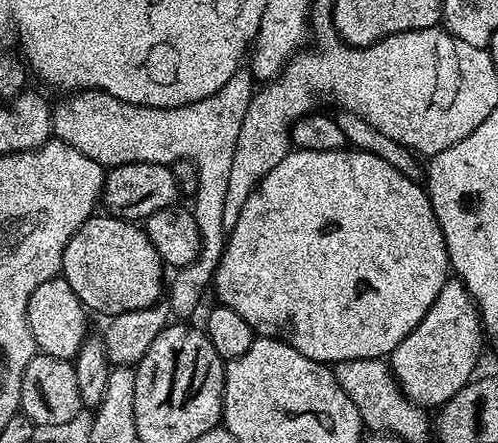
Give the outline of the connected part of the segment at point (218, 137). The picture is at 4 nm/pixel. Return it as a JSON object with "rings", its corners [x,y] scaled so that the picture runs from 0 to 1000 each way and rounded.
{"rings":[[[498,156],[478,158],[440,208],[400,226],[392,235],[353,239],[351,244],[303,244],[301,239],[273,239],[261,230],[239,226],[231,217],[211,212],[205,203],[165,203],[149,210],[133,230],[122,230],[104,242],[106,253],[106,312],[116,321],[143,325],[143,334],[167,343],[181,361],[191,361],[203,375],[225,379],[247,370],[293,366],[295,370],[327,370],[339,375],[351,361],[384,361],[400,379],[400,424],[392,440],[392,481],[400,506],[404,533],[402,573],[380,600],[361,603],[355,619],[337,630],[335,684],[341,702],[355,709],[357,720],[380,722],[396,700],[404,670],[428,643],[428,623],[440,605],[440,587],[448,549],[456,535],[456,515],[448,506],[448,460],[456,454],[456,413],[464,400],[464,370],[472,361],[472,316],[480,316],[480,289],[488,289],[488,262],[496,262],[500,228],[508,223],[512,192]]]}

